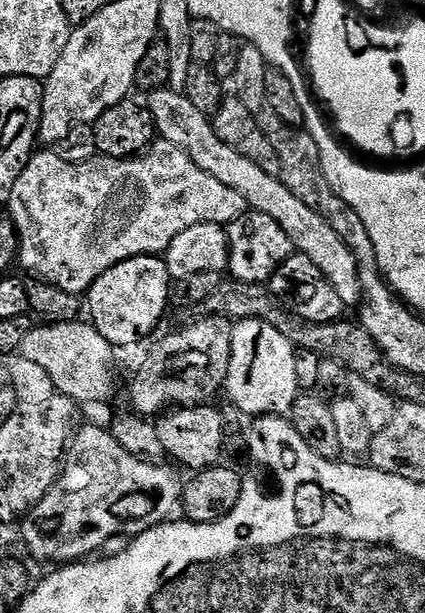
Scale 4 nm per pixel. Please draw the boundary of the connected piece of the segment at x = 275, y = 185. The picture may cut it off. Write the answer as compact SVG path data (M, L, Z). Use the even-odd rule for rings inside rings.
M180 90L150 91L147 99L156 134L164 142L187 153L187 157L191 157L191 161L195 161L195 165L199 165L203 173L211 173L211 177L215 177L215 181L223 181L227 189L235 189L235 193L239 193L239 197L243 197L252 210L271 217L271 221L279 221L279 229L287 233L287 237L300 254L311 257L311 261L319 265L319 269L327 278L340 280L341 266L344 263L352 264L353 255L342 241L341 235L331 229L331 225L321 214L299 201L299 197L295 197L295 193L291 193L291 189L287 189L287 185L277 175L259 169L255 161L243 157L243 153L235 153L231 145L219 141L210 116L199 113L199 109L195 109L195 105L191 105L191 101Z

